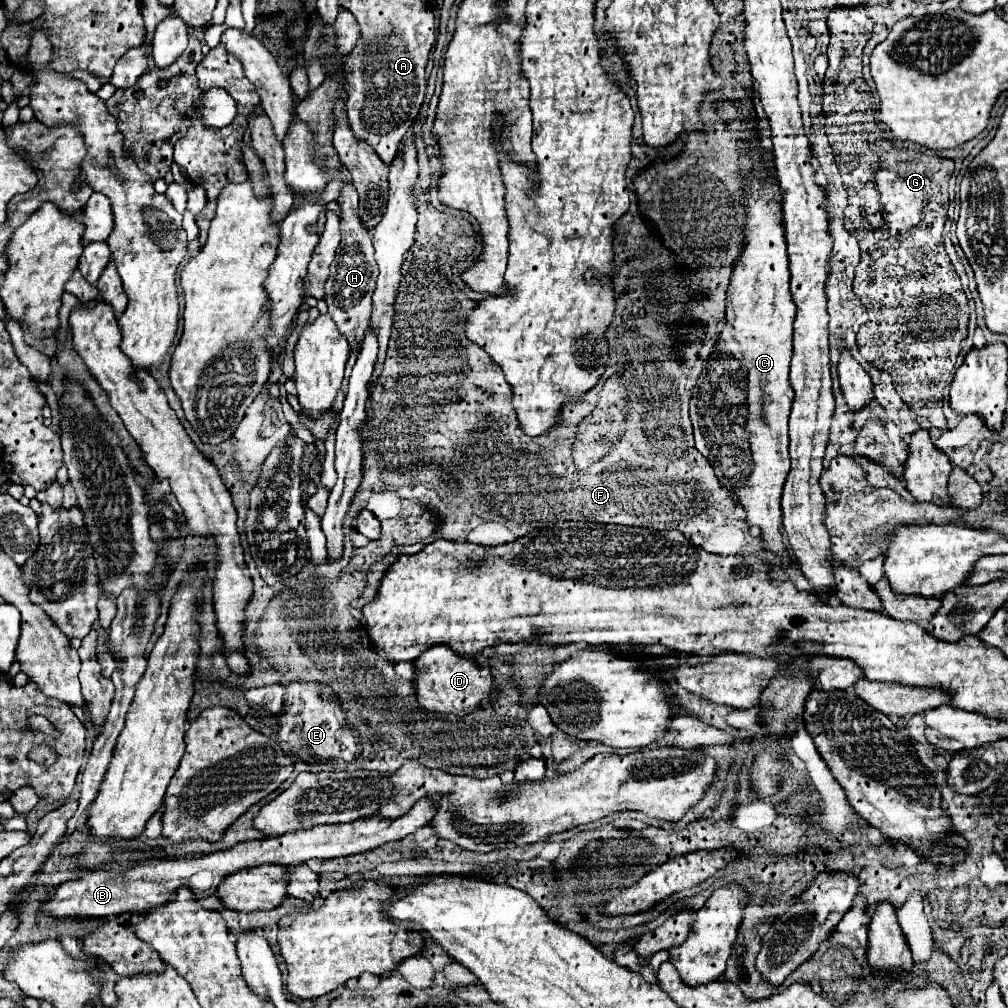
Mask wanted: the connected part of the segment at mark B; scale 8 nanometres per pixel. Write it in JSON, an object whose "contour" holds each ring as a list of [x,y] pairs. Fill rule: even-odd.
{"contour":[[[423,798],[419,800],[407,814],[389,820],[381,818],[379,814],[359,818],[355,822],[347,824],[335,824],[335,826],[315,826],[311,830],[301,830],[295,834],[281,834],[273,838],[261,838],[261,840],[249,840],[243,844],[237,844],[229,850],[219,850],[213,854],[205,854],[201,858],[185,858],[185,860],[163,860],[163,862],[143,862],[125,872],[125,876],[113,876],[107,870],[89,870],[85,876],[77,880],[63,882],[55,886],[49,892],[49,898],[41,902],[41,912],[51,914],[55,918],[61,916],[117,916],[125,912],[147,912],[149,908],[161,906],[169,902],[175,896],[175,890],[179,886],[187,886],[193,890],[195,898],[211,896],[215,894],[219,882],[223,876],[229,876],[237,870],[261,866],[261,864],[301,864],[311,858],[329,860],[339,856],[351,856],[359,852],[367,852],[373,848],[379,848],[381,844],[389,840],[401,840],[407,834],[415,832],[421,826],[427,826],[429,820],[435,814],[435,798]]]}

